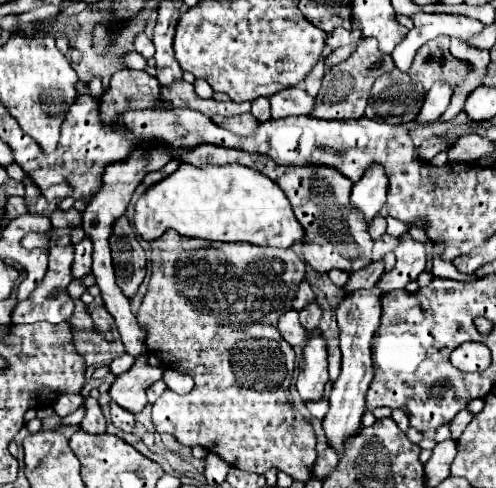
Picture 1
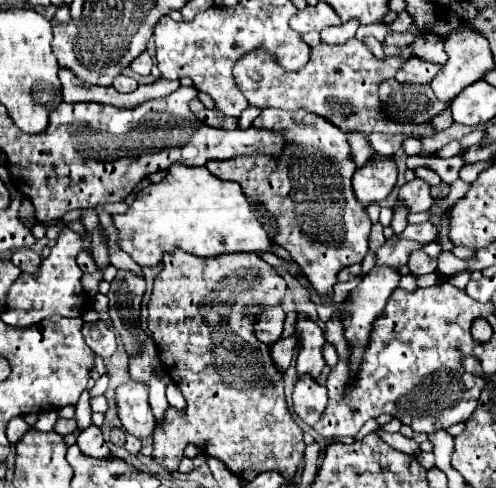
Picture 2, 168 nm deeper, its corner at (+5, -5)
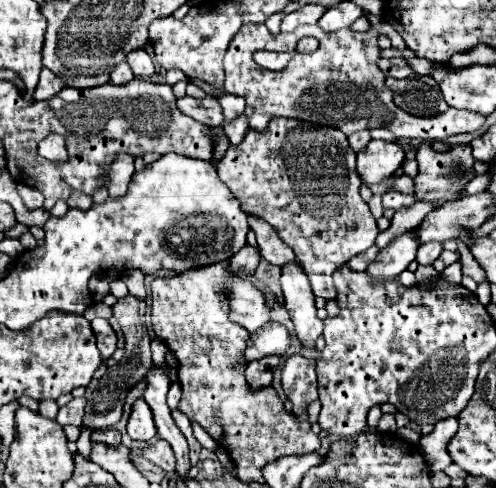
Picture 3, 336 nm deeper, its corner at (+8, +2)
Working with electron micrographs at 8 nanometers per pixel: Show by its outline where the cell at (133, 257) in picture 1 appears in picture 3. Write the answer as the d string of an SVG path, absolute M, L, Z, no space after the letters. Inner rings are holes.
M126 296L124 300L118 300L116 306L112 308L114 316L122 324L122 330L124 330L124 336L126 336L126 354L116 366L110 366L106 370L106 374L100 378L100 382L94 390L90 390L90 388L86 390L86 400L88 402L86 402L86 414L82 418L82 422L84 422L82 426L88 428L88 430L112 428L122 418L126 392L132 386L136 386L138 382L142 382L152 368L150 338L148 338L148 332L146 332L146 326L144 326L144 308L146 308L146 304L132 298L132 296Z

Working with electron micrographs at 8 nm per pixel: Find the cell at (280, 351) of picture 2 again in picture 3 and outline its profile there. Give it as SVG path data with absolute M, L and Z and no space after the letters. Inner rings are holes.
M266 356L262 360L250 362L244 370L250 388L252 390L262 390L262 388L270 386L272 384L272 372L278 366L278 362L280 362L278 356Z

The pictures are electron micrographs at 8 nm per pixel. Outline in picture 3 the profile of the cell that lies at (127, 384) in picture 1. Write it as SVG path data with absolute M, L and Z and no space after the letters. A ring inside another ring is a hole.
M144 400L134 402L132 416L128 420L128 434L132 440L140 440L140 442L150 442L156 436L152 412Z

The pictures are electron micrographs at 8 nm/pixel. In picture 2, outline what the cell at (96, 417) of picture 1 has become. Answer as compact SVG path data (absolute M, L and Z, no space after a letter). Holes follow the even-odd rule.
M89 425L87 429L83 429L79 435L77 435L77 445L79 449L85 453L85 455L91 455L91 457L103 457L103 455L109 455L109 449L107 449L107 443L103 439L103 433L97 425Z

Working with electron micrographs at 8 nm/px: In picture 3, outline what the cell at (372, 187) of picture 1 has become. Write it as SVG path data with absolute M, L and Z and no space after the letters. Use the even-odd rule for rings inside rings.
M370 140L358 154L358 172L364 184L378 184L388 180L404 162L406 152L400 142Z

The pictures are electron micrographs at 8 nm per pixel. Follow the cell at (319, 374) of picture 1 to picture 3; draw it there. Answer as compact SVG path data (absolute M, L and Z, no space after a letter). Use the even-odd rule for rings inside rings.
M286 262L286 264L282 266L280 284L282 284L282 294L284 294L284 298L286 298L284 306L286 306L286 310L290 312L290 318L292 318L292 322L294 322L294 326L296 326L296 334L298 334L302 346L314 348L316 338L322 336L322 320L316 316L316 304L314 304L316 296L314 296L312 288L310 288L310 280L308 280L304 268L302 268L298 262Z

